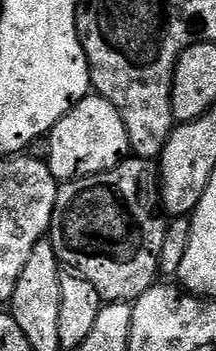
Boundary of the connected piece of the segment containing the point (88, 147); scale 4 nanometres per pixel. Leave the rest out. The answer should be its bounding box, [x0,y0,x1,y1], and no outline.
[48,93,130,183]

